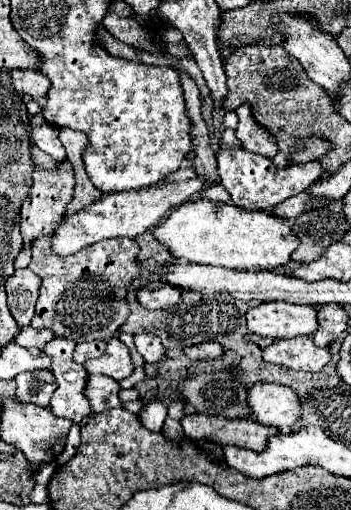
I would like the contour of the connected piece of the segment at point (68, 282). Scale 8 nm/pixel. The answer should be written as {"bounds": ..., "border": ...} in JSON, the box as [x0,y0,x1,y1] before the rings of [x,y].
{"bounds":[29,236,141,342],"border":[[[51,236],[37,238],[33,242],[33,258],[29,268],[41,276],[41,290],[39,300],[35,308],[35,316],[31,320],[33,328],[49,328],[61,338],[69,338],[75,342],[91,342],[91,340],[105,340],[109,342],[113,336],[117,336],[121,324],[125,324],[129,316],[129,302],[127,302],[127,290],[133,284],[135,278],[141,276],[141,264],[137,260],[139,256],[139,244],[135,240],[125,238],[113,238],[113,240],[101,240],[97,244],[91,244],[89,248],[83,248],[81,252],[73,256],[57,256],[51,252]]]}

